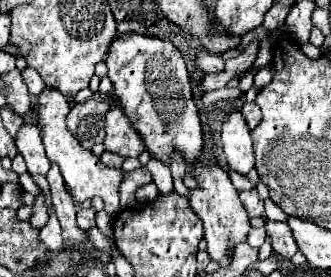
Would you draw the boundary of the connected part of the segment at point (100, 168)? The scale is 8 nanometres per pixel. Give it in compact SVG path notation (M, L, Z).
M45 87L39 93L39 103L37 103L37 119L35 125L41 127L41 137L43 137L43 145L47 151L47 157L51 159L51 163L59 165L61 175L65 179L67 191L71 193L71 197L81 203L85 199L93 199L93 197L101 197L105 201L105 211L109 215L117 215L119 213L119 183L123 179L123 171L121 169L111 169L107 167L103 161L99 161L93 151L83 149L77 139L73 139L71 131L65 125L65 117L69 113L71 105L69 101L53 87Z

